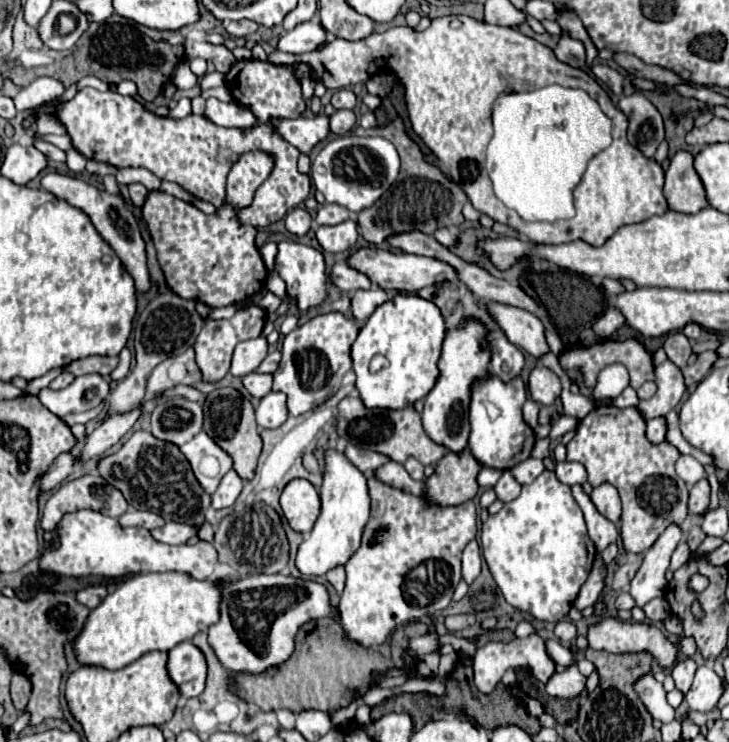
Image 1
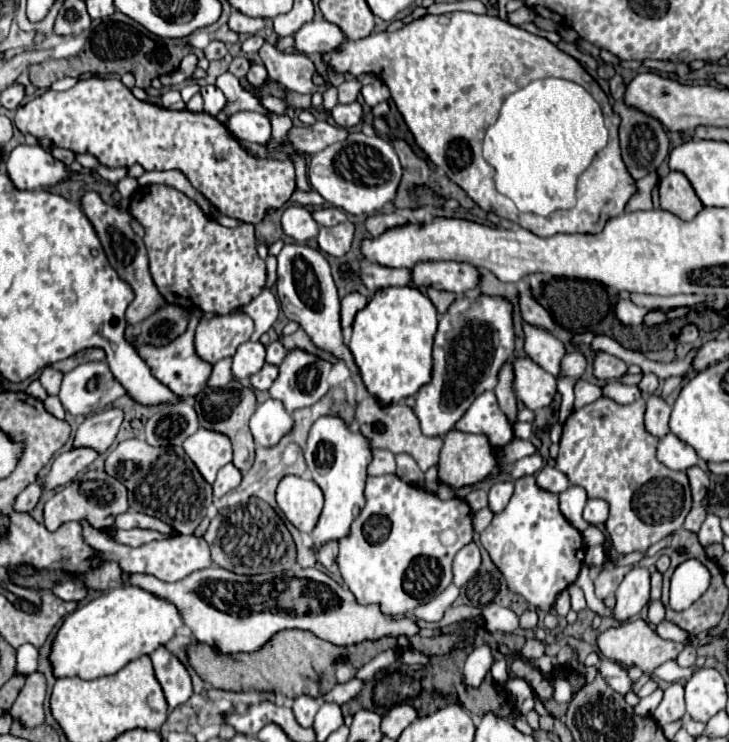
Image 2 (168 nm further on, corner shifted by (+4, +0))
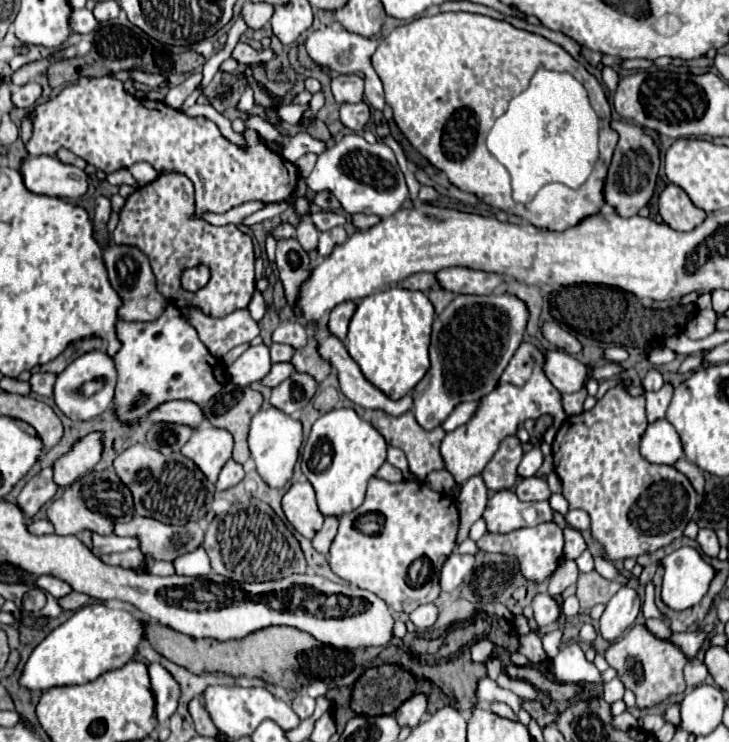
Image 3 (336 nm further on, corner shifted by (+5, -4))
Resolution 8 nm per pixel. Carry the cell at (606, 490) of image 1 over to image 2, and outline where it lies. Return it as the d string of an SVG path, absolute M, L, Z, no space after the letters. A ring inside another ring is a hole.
M589 499L583 511L583 519L591 525L603 525L605 519L609 517L609 503L603 499Z

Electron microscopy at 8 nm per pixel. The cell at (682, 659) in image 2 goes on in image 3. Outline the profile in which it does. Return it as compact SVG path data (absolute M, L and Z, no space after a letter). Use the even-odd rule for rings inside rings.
M690 659L688 663L686 663L686 667L684 667L684 679L686 679L686 685L688 687L696 687L696 685L700 685L704 679L706 679L706 675L708 675L708 669L706 669L706 665L700 661L700 659Z

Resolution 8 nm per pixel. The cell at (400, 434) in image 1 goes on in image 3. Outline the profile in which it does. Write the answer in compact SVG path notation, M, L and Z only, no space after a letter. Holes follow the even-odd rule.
M374 411L372 415L372 421L370 421L378 431L380 435L386 439L388 445L394 445L398 449L402 449L406 453L406 459L408 459L408 467L414 475L418 475L418 479L422 481L430 471L436 471L436 469L444 469L444 461L440 459L440 443L442 443L442 437L444 437L444 429L442 427L434 427L432 431L424 431L418 423L416 423L416 417L412 415L412 411L404 413L402 417L392 417L384 411Z

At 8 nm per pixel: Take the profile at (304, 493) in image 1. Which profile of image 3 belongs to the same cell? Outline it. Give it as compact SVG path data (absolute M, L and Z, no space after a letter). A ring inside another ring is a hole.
M298 481L288 489L282 499L282 509L292 527L306 539L312 539L320 531L324 515L320 515L314 489L308 481Z

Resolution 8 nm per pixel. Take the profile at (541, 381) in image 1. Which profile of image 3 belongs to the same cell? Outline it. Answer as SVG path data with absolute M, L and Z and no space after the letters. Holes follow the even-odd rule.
M524 341L512 355L508 367L504 369L496 391L484 395L484 399L478 401L478 409L474 411L468 423L446 433L446 437L442 439L440 451L446 469L454 475L456 483L464 483L468 477L482 473L502 439L514 435L518 425L526 419L538 419L542 415L552 415L553 426L557 429L567 419L560 391L544 375L544 353L536 345Z

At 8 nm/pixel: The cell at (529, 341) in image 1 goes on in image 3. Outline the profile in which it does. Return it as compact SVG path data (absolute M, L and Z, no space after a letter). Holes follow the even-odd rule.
M548 351L544 371L560 393L576 393L584 387L586 365L564 351Z

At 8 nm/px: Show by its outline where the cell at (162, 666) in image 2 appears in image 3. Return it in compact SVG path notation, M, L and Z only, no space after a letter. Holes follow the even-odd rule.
M152 663L152 665L148 665L148 671L150 671L150 685L152 685L154 701L156 701L158 725L162 725L176 711L178 697L180 697L180 687L162 665Z

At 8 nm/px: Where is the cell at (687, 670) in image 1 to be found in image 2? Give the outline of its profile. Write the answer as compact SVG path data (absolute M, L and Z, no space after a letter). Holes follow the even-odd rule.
M671 683L665 689L663 701L659 703L659 707L653 713L653 719L659 725L665 725L669 721L681 719L685 717L685 701L683 701L683 685L681 683Z

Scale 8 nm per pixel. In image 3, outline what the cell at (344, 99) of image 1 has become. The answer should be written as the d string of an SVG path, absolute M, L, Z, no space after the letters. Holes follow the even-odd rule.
M336 75L332 93L338 103L360 103L364 99L364 79L360 75Z

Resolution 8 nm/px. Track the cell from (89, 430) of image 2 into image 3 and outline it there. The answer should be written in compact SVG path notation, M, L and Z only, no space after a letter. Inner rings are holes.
M90 433L84 439L80 439L70 453L66 453L62 459L54 463L54 483L58 487L68 487L82 475L94 469L94 465L100 461L102 453L102 441L100 433Z

